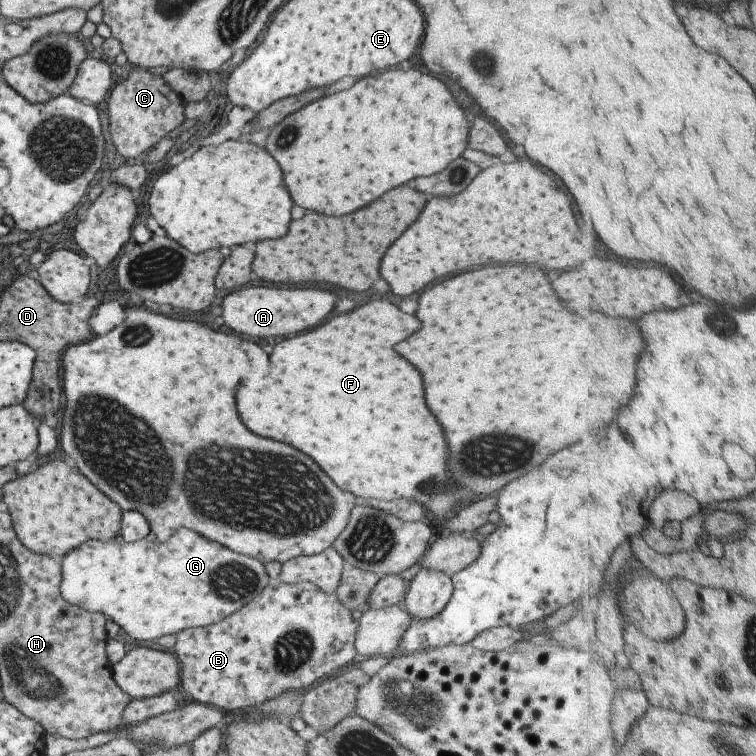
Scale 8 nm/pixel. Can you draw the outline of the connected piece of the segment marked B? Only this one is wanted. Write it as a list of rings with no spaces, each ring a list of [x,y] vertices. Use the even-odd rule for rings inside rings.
[[[269,578],[267,586],[233,614],[218,623],[183,629],[175,635],[180,686],[195,702],[214,706],[228,715],[248,710],[262,701],[269,702],[287,691],[307,690],[324,677],[354,663],[358,622],[349,611],[334,594],[324,593],[311,583],[290,585]]]

